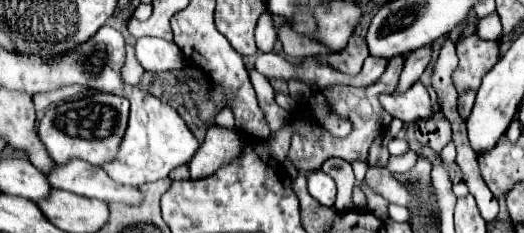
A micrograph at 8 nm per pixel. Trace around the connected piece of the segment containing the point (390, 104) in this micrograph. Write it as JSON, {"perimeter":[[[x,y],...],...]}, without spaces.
{"perimeter":[[[415,82],[401,96],[393,96],[393,94],[381,96],[381,104],[391,116],[401,118],[403,122],[413,122],[419,118],[431,118],[431,114],[433,114],[429,92],[425,90],[425,86],[421,82]]]}

